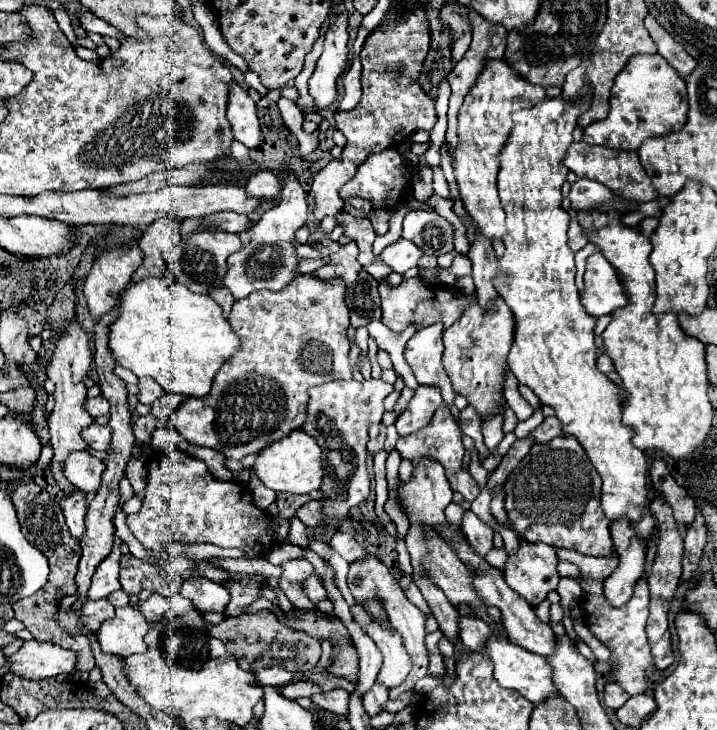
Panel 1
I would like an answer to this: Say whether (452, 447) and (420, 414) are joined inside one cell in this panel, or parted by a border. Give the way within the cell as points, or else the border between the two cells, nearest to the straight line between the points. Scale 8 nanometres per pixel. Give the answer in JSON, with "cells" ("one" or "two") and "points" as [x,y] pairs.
{"cells":"two","points":[[400,436],[406,437],[411,435],[411,433],[424,429],[431,423],[435,411],[445,405]]}

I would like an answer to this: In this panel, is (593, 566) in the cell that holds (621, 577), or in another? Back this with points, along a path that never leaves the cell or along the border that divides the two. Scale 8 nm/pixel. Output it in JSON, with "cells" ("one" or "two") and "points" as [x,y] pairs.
{"cells":"two","points":[[614,554],[617,554],[618,557],[617,568],[603,581],[603,595],[609,602]]}

